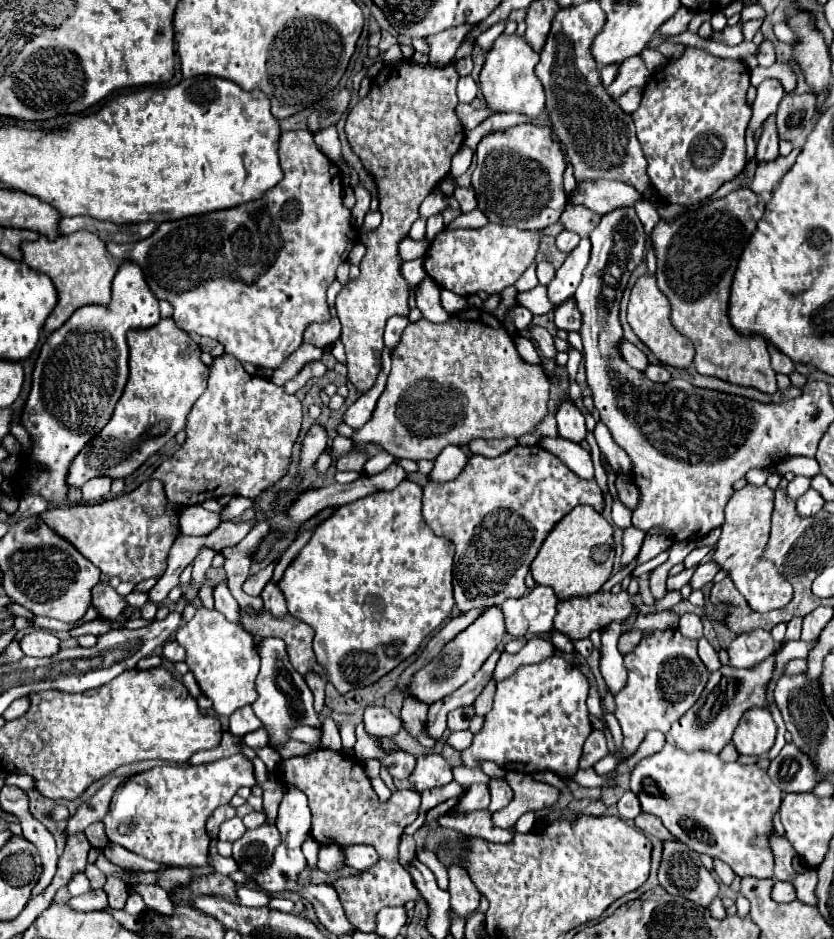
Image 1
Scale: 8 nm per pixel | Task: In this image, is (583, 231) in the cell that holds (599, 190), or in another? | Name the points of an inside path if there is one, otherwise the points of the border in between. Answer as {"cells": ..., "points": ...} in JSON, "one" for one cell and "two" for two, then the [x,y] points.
{"cells":"two","points":[[568,203],[584,205],[585,208],[591,209],[593,212],[596,212],[598,213],[598,215],[601,216]]}

